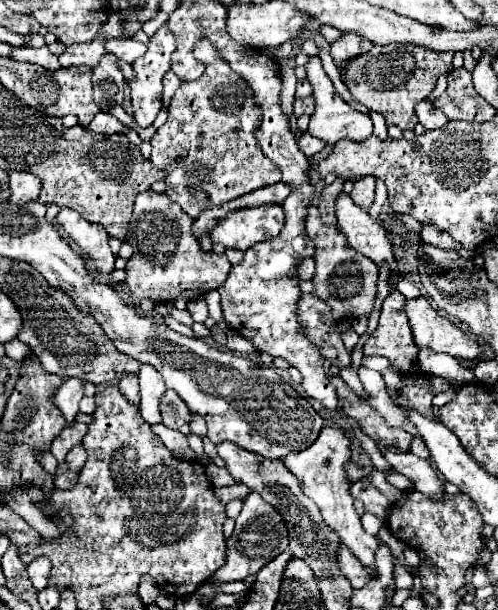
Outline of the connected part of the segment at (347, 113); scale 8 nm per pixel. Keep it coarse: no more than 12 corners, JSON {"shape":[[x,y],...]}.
{"shape":[[320,57],[308,81],[316,111],[308,133],[334,145],[372,135],[372,119],[334,89]]}

